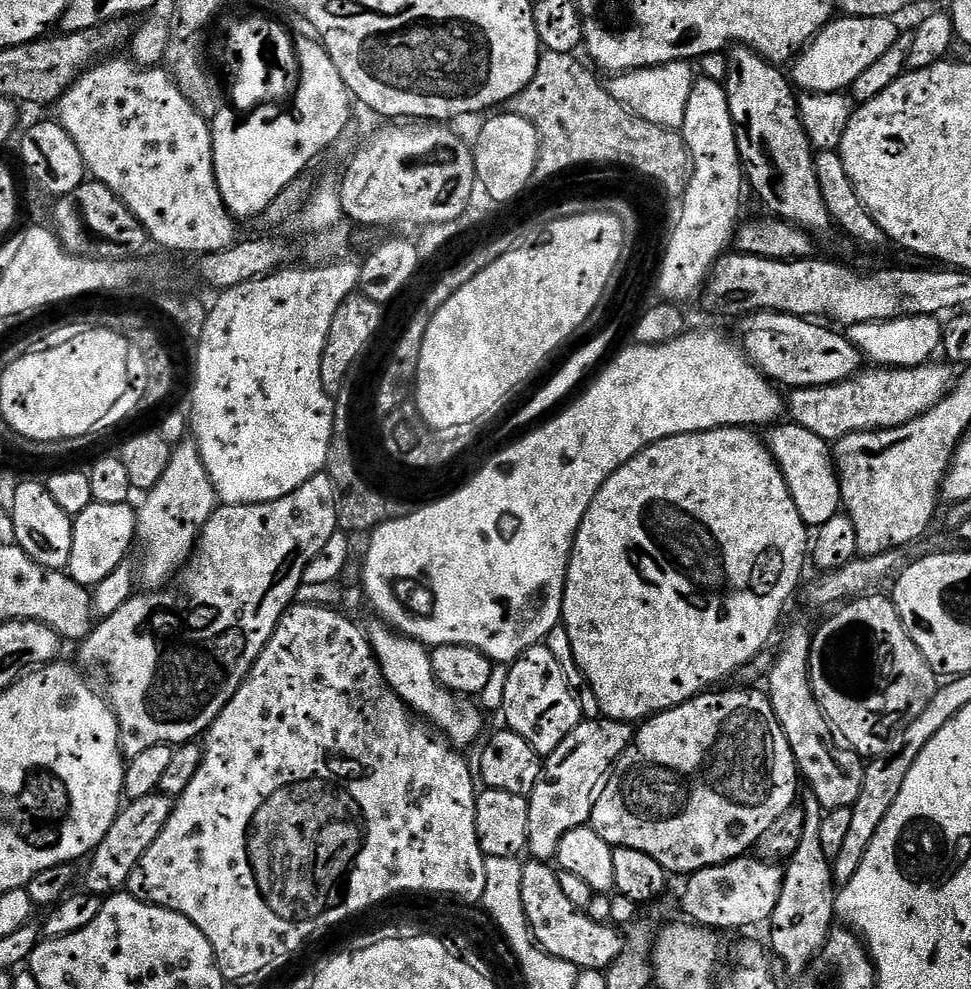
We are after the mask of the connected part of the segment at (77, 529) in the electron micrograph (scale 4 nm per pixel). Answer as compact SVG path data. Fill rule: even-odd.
M102 502L86 506L81 513L74 517L72 533L74 542L70 546L70 562L66 569L74 582L83 588L91 589L102 582L102 578L110 578L120 564L129 559L128 551L133 551L137 543L136 538L136 513L131 503L110 505Z

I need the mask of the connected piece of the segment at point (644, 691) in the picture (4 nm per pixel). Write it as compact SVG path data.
M715 428L715 429L714 429L714 430L710 430L710 431L709 431L709 432L691 432L691 433L690 433L690 434L678 434L678 435L677 435L677 436L671 436L671 437L670 437L670 438L666 438L666 439L665 439L665 440L659 440L659 441L658 441L658 442L654 442L654 443L653 443L653 444L651 444L651 446L649 446L649 447L648 447L648 448L647 448L647 449L646 449L646 450L642 450L642 451L641 451L641 452L640 452L640 453L639 453L639 454L638 454L638 455L636 455L636 456L635 456L635 457L634 457L634 458L630 458L630 462L626 462L626 463L625 463L625 464L624 464L624 465L623 465L623 466L622 466L622 467L621 467L621 468L619 468L619 470L618 470L618 471L617 471L617 472L616 472L616 473L615 473L615 474L614 474L614 475L613 475L613 476L611 476L611 477L610 477L610 478L609 478L609 480L608 480L608 481L607 481L607 482L606 482L606 483L605 483L605 484L604 484L604 485L602 485L602 486L601 486L601 488L600 488L600 489L599 489L599 490L598 490L598 494L597 494L597 495L596 495L596 497L595 497L595 498L594 498L594 502L593 502L593 503L592 503L592 505L591 505L591 506L590 506L590 507L588 507L588 509L587 509L587 510L586 510L586 514L585 514L585 515L584 515L584 517L583 517L583 518L582 518L582 522L581 522L581 523L580 523L580 529L579 529L579 530L578 530L578 534L577 534L577 535L576 535L576 541L575 541L575 542L574 542L574 543L573 543L573 544L572 544L572 556L571 556L571 558L570 558L570 559L568 559L568 577L567 577L567 578L566 578L566 582L565 582L565 583L564 583L564 611L563 611L563 613L562 613L562 626L563 626L563 628L565 628L565 629L566 629L566 631L567 631L567 632L568 632L568 637L569 637L569 638L570 638L570 646L571 646L571 647L572 647L572 659L573 659L573 661L574 661L574 664L575 664L575 667L576 667L576 668L577 668L577 669L578 669L578 668L579 668L579 667L580 667L580 672L581 672L581 674L582 674L582 675L584 675L584 676L585 676L585 678L586 678L586 679L588 679L588 680L585 680L585 681L586 681L586 684L587 684L587 687L590 687L590 688L592 688L592 689L593 689L593 690L594 690L594 694L595 694L595 695L596 695L596 697L597 697L597 698L598 698L598 706L599 706L599 707L600 707L600 710L601 710L601 713L603 713L603 715L604 715L604 716L605 716L605 717L607 717L607 719L609 719L609 720L623 720L623 721L625 721L625 722L633 722L633 721L632 721L632 720L636 720L636 721L635 721L635 722L643 722L643 721L645 721L645 720L647 720L647 719L648 719L648 717L650 717L650 716L654 716L654 715L656 715L656 713L657 713L657 712L665 712L665 710L667 710L667 708L676 708L676 707L678 707L678 706L679 706L679 705L680 705L680 704L685 704L685 702L686 702L686 701L687 701L687 700L693 700L693 698L695 698L695 697L696 697L696 696L698 696L698 695L700 695L700 693L701 693L701 692L707 692L707 691L709 691L709 689L711 689L711 688L712 688L712 687L713 687L713 686L716 686L716 685L719 685L719 684L716 684L716 683L718 683L718 682L719 682L719 680L724 680L724 679L726 679L726 678L727 678L727 676L728 676L728 675L730 675L730 674L731 674L731 672L732 672L732 675L733 675L733 674L736 674L736 673L739 673L739 671L740 671L740 669L741 669L741 668L743 668L743 667L744 667L744 665L745 665L745 664L748 664L748 663L750 663L750 661L752 661L752 660L753 660L753 658L754 658L754 657L756 657L756 655L758 655L758 654L759 654L759 653L760 653L760 652L762 652L762 651L765 651L765 649L767 649L767 648L768 648L768 647L769 647L769 645L768 645L768 639L770 639L770 638L771 638L771 636L772 636L772 631L774 631L774 630L775 630L775 628L776 628L776 623L778 623L778 622L779 622L779 620L780 620L780 615L782 615L782 614L783 614L783 612L784 612L784 607L786 607L786 606L787 606L787 604L788 604L788 599L790 599L790 598L791 598L791 596L792 596L792 591L794 591L794 590L795 590L795 588L796 588L796 587L798 587L798 586L799 586L799 584L800 584L800 575L802 575L802 574L803 574L803 572L804 572L804 560L805 560L805 564L806 564L806 557L807 557L807 556L808 556L808 555L809 555L809 552L810 552L810 529L809 529L809 527L808 527L808 525L807 525L807 524L805 524L805 522L804 522L804 519L803 519L803 518L802 518L802 514L798 514L798 506L794 506L794 498L793 498L793 497L792 497L792 495L791 495L791 494L790 494L790 490L789 490L789 489L788 489L788 486L787 486L787 484L786 484L786 478L785 478L785 477L784 477L784 475L783 475L783 474L782 474L782 470L781 470L781 469L780 469L780 468L779 468L779 467L778 467L778 465L777 465L777 464L776 464L776 459L774 459L774 458L773 458L773 456L772 456L772 451L771 451L771 450L769 450L769 449L768 449L768 446L767 446L767 443L765 443L765 441L764 441L764 440L763 440L763 439L761 439L761 437L760 437L760 440L759 440L759 438L758 438L758 437L756 437L756 436L755 436L755 434L754 434L754 433L752 433L752 432L755 432L755 431L752 431L752 430L749 430L749 429L748 429L748 428Z

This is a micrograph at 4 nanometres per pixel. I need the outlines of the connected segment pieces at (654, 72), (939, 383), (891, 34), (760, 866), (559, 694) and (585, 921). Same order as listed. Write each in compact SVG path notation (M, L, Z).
M682 60L657 68L640 68L636 72L620 74L609 79L612 81L607 81L606 87L619 104L624 105L641 120L654 122L669 130L680 130L684 126L692 87L698 79L697 73L692 73L692 68L691 63Z
M937 362L919 364L917 368L873 367L873 372L861 371L850 380L832 384L829 387L793 389L788 396L786 408L795 424L810 429L824 440L835 442L855 432L877 432L883 428L897 428L926 414L936 404L942 402L954 384L953 369L943 368Z
M846 15L829 21L793 63L793 83L805 93L841 93L851 89L852 83L894 46L898 35L896 24L895 19Z
M741 858L691 873L687 880L684 912L693 925L704 930L752 928L755 924L767 925L771 921L774 906L778 906L778 898L782 894L784 868L768 864L765 860Z
M547 643L527 648L508 668L506 698L502 717L509 729L517 732L533 750L546 758L580 725L582 713L577 693L568 685L569 673L560 665L560 659L548 649Z
M529 859L522 870L522 906L532 928L532 936L544 951L559 960L570 962L578 970L606 970L625 951L626 944L608 924L592 921L562 894L559 875L553 865L543 860Z

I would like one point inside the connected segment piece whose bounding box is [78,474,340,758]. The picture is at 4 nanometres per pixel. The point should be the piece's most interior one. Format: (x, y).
(169, 661)

